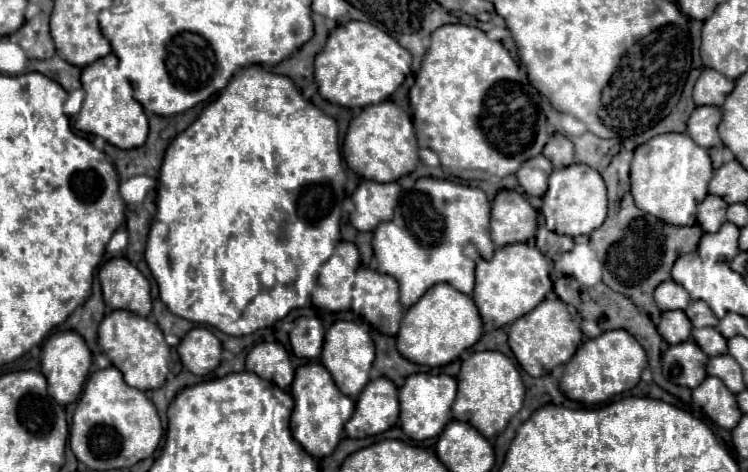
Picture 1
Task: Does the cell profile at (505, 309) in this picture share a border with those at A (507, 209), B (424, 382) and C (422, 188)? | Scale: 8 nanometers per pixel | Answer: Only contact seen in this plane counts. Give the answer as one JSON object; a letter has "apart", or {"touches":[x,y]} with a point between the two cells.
{"A":{"touches":[514,243]},"B":"apart","C":{"touches":[474,272]}}

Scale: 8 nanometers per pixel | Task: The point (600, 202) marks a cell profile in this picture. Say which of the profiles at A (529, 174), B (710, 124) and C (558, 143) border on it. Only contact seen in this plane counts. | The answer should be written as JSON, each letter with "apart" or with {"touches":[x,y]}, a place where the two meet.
{"A":{"touches":[547,182]},"B":"apart","C":{"touches":[565,167]}}

